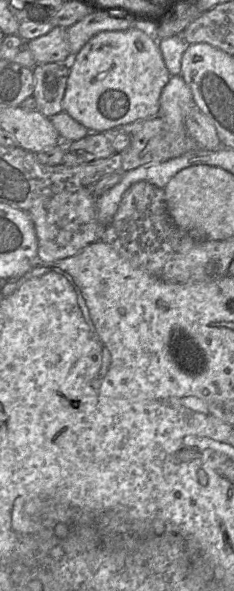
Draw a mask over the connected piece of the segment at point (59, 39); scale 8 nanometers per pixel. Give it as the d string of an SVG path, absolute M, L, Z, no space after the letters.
M54 27L47 34L28 41L28 47L36 65L45 63L69 63L71 50L66 29Z

